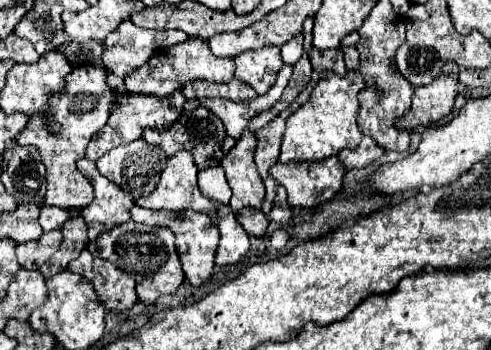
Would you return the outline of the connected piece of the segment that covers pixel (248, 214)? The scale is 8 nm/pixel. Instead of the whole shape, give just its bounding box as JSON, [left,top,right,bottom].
[237,208,269,236]

